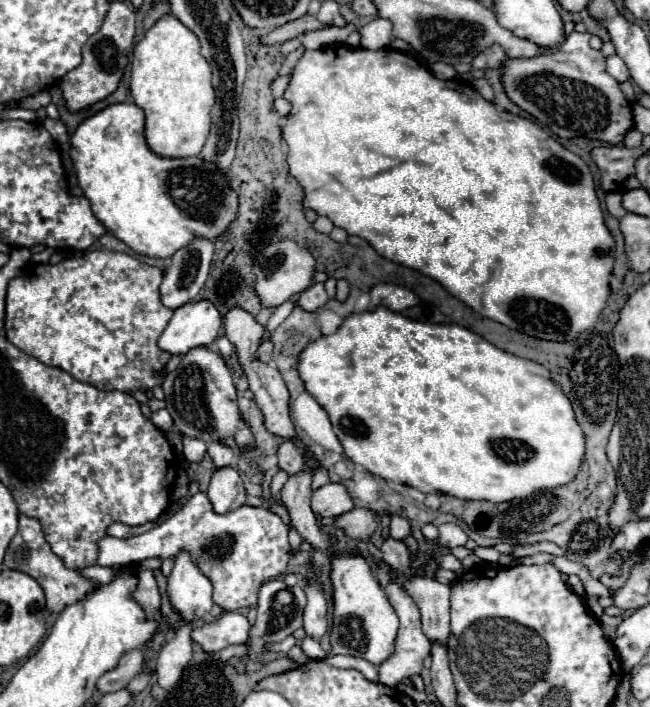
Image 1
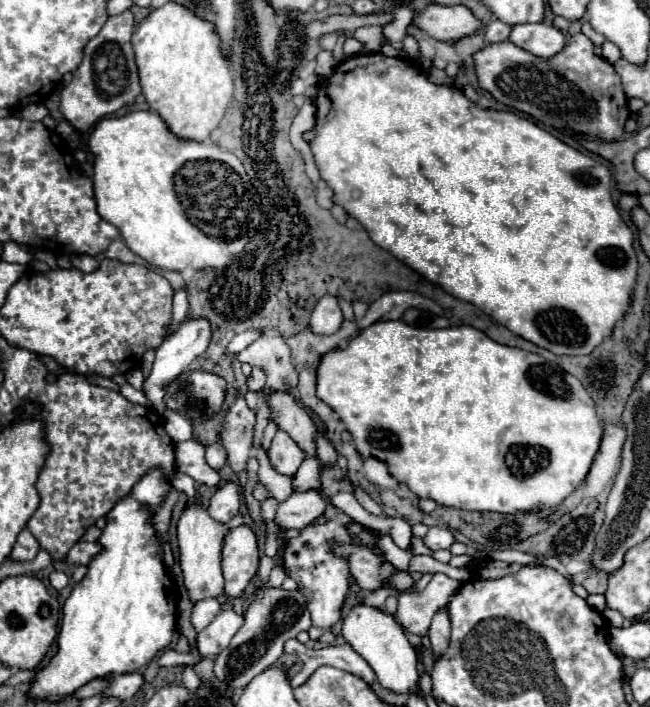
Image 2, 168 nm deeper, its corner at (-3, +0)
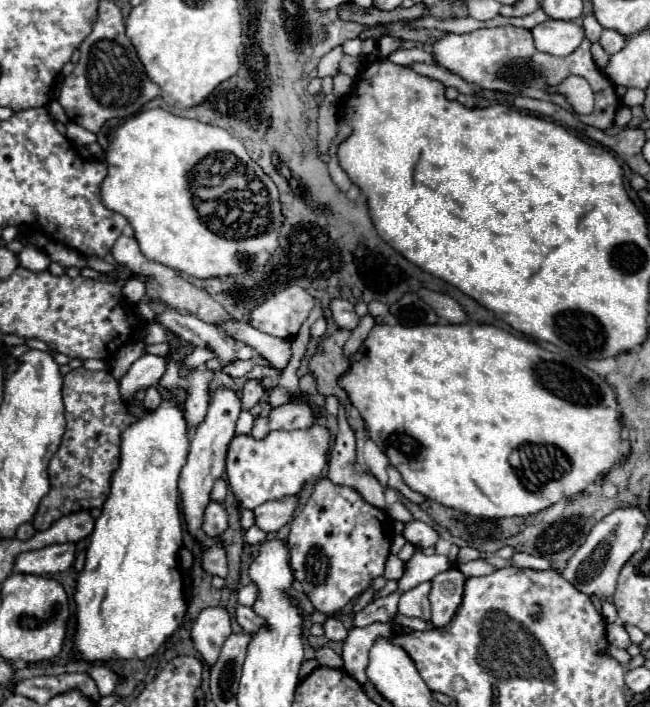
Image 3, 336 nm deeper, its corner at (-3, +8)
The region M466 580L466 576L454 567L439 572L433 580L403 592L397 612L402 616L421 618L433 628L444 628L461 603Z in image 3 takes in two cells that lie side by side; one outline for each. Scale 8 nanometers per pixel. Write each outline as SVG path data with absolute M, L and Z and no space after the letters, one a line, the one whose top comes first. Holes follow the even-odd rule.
M454 567L439 572L431 580L432 587L429 594L431 627L444 628L452 620L461 603L466 580L466 576Z
M431 581L421 582L415 588L403 592L398 601L397 612L402 616L421 618L430 623L431 604L429 594L431 587Z

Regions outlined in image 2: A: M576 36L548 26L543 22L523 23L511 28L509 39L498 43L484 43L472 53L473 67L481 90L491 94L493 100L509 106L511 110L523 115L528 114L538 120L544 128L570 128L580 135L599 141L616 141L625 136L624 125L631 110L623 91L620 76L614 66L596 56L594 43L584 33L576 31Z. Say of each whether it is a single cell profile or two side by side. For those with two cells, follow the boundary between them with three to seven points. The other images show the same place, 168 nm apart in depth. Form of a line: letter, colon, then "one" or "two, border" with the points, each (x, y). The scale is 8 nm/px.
A: two, border (568, 36), (564, 47), (547, 59), (531, 53), (508, 39)

